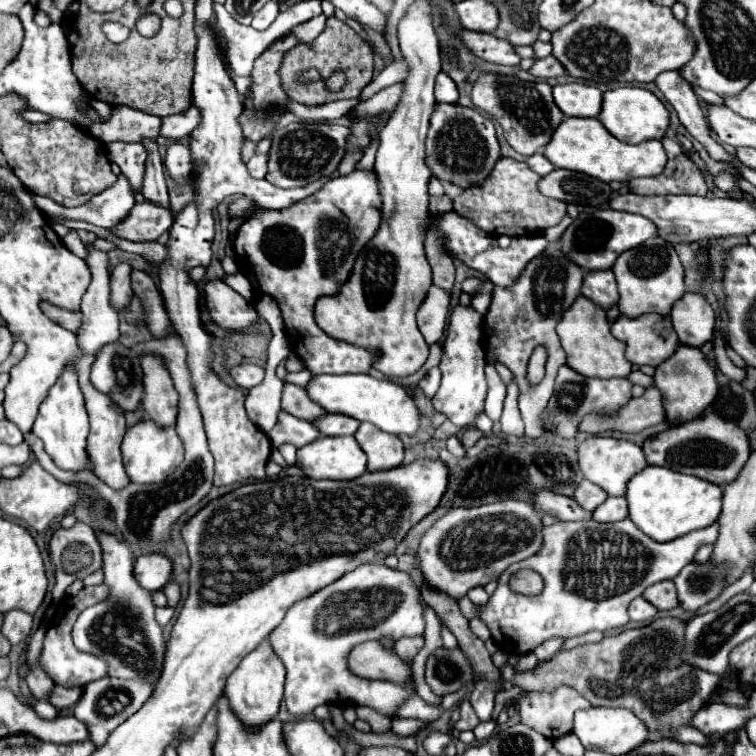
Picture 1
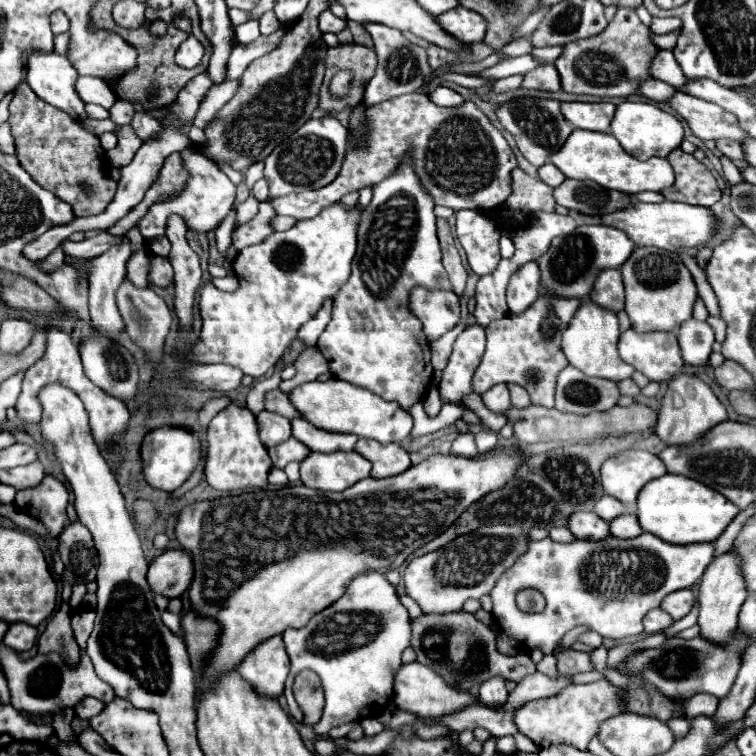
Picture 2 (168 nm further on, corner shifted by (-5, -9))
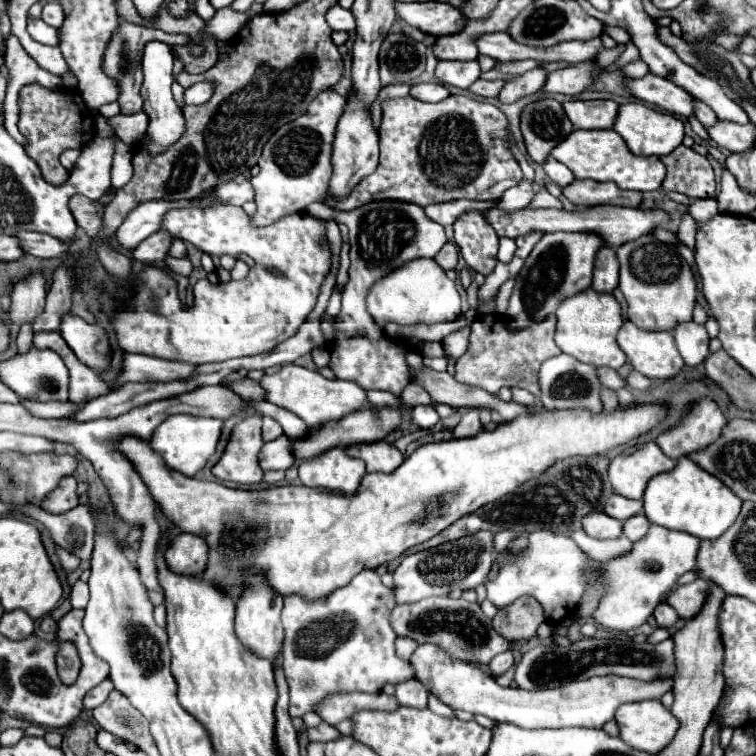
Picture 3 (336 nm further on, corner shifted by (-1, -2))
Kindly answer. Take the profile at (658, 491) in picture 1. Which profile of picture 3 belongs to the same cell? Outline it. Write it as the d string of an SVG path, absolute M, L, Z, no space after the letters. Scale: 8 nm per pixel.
M686 457L676 461L676 469L662 473L660 477L652 477L648 481L648 489L644 491L644 515L650 523L690 533L700 539L716 539L728 529L738 513L742 501L714 475L700 469Z

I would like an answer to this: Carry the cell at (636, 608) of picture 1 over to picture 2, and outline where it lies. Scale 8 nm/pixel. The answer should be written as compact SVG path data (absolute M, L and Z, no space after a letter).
M656 608L652 612L648 612L648 616L644 618L644 630L646 634L654 634L654 632L662 632L668 626L672 626L674 620L670 618L668 612L664 612L662 608Z

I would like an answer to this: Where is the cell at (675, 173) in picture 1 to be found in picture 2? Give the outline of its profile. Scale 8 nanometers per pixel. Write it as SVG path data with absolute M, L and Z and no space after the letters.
M676 148L668 154L668 162L676 172L676 182L662 192L666 200L706 208L720 200L720 188L716 184L716 178L692 154L686 154L682 148Z

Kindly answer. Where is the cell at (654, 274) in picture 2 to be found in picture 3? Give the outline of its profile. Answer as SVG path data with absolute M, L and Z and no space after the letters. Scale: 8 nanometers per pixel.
M644 235L636 241L624 243L616 249L620 261L620 291L628 301L628 319L644 331L672 331L678 323L692 319L692 309L696 303L696 281L684 257L674 245L666 245L652 235Z

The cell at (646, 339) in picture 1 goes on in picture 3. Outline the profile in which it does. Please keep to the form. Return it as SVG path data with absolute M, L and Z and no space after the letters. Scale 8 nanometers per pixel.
M626 321L618 331L618 345L632 367L648 379L668 379L684 367L670 331L642 331Z

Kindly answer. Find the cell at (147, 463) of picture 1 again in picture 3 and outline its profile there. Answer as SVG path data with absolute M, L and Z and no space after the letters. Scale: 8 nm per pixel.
M172 415L162 425L158 425L148 439L148 445L152 451L156 451L170 469L184 473L188 477L194 477L196 471L200 471L208 457L214 453L218 435L220 435L222 419L208 419L208 417L194 417L194 415Z

